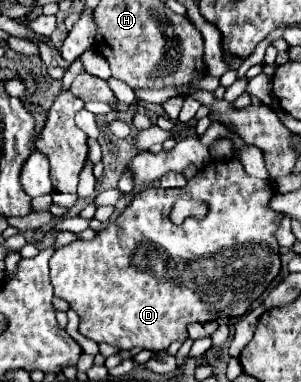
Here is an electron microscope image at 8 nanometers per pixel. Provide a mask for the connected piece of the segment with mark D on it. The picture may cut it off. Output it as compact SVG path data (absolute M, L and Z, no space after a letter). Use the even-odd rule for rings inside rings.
M238 160L210 162L184 188L144 188L132 196L124 212L100 230L94 240L74 240L52 254L50 280L54 294L64 298L80 316L80 332L86 338L122 350L138 346L150 352L162 352L174 340L184 342L188 338L186 326L192 322L244 316L280 272L280 254L274 238L280 220L268 208L272 194L270 182L250 178ZM178 198L204 202L208 214L198 220L188 218L180 226L172 224L168 214Z

